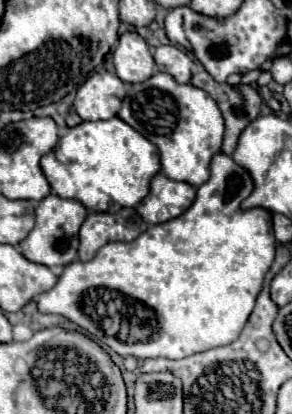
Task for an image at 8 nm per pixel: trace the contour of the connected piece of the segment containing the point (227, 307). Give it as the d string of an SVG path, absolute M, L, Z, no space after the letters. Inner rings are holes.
M218 153L212 157L212 163L210 163L210 179L198 187L198 193L196 193L196 201L192 203L190 209L186 209L180 217L172 219L172 221L166 221L166 223L160 223L160 225L152 225L148 227L138 239L130 241L130 243L108 243L104 245L90 261L72 261L64 267L62 275L58 277L58 283L46 291L46 293L40 293L36 297L36 305L38 305L38 311L40 313L56 313L56 315L62 315L66 317L68 321L80 325L82 329L86 329L94 339L102 341L104 345L108 345L112 351L116 351L120 357L136 357L136 359L148 359L148 357L164 357L164 359L182 359L182 357L188 357L188 355L194 355L194 353L200 353L200 351L208 351L212 347L220 347L220 345L228 345L232 343L244 329L244 323L248 321L252 309L254 309L254 301L262 289L262 281L264 281L264 275L266 271L270 269L272 261L274 261L274 245L276 245L276 239L274 239L274 233L272 233L272 213L268 211L260 211L260 209L240 209L240 203L252 193L254 189L254 181L250 177L250 173L236 165L232 157L224 155L224 153Z

